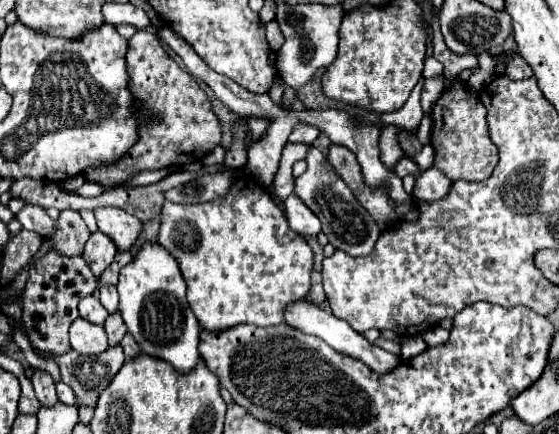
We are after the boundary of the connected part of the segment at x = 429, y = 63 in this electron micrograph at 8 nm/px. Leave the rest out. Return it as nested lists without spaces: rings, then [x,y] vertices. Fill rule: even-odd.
[[[426,59],[424,63],[424,79],[434,79],[434,77],[444,77],[442,75],[442,63],[436,59]]]

